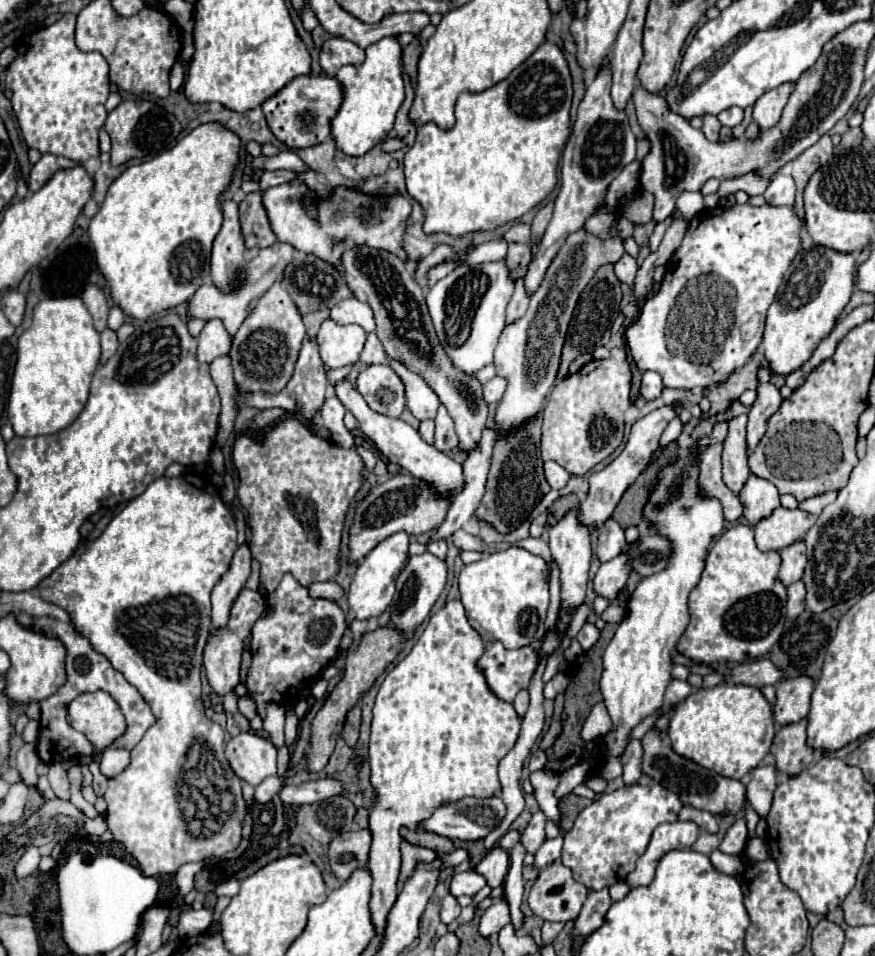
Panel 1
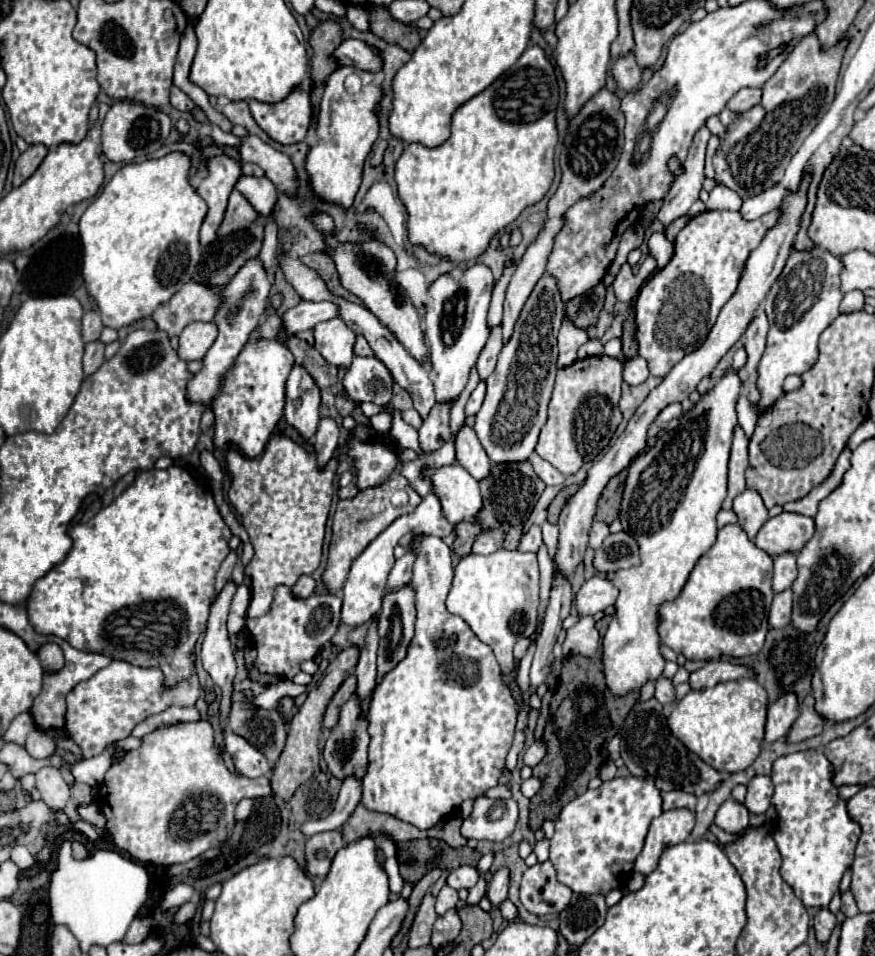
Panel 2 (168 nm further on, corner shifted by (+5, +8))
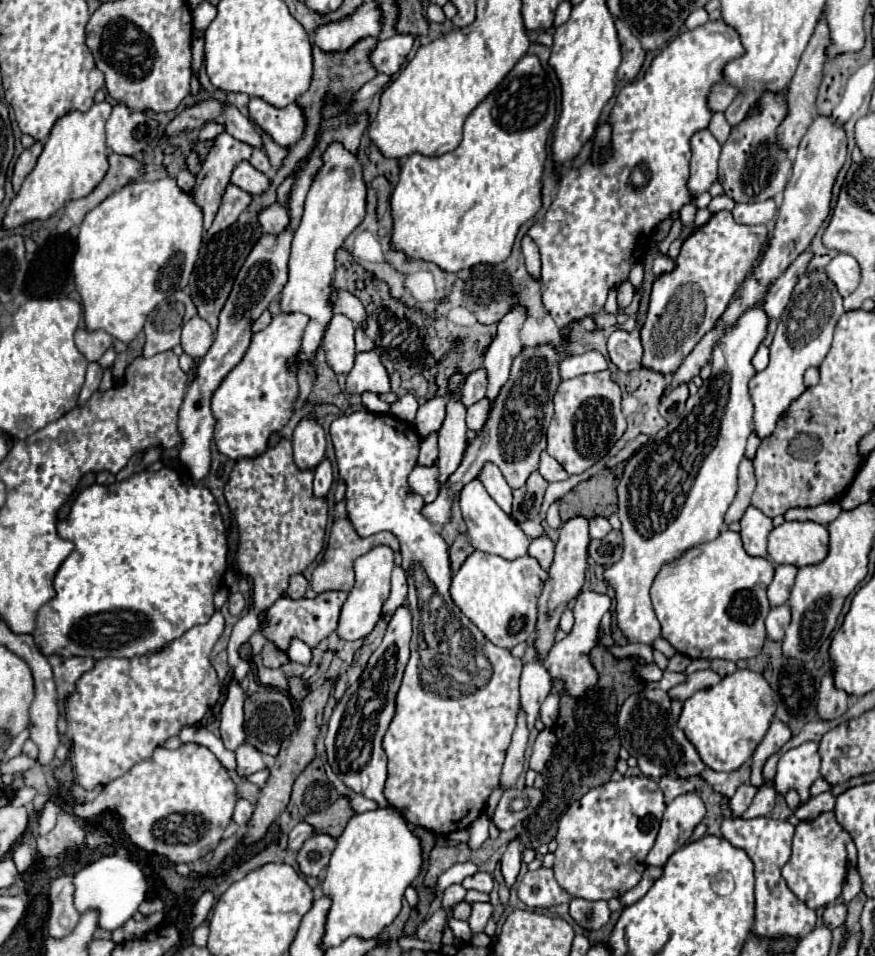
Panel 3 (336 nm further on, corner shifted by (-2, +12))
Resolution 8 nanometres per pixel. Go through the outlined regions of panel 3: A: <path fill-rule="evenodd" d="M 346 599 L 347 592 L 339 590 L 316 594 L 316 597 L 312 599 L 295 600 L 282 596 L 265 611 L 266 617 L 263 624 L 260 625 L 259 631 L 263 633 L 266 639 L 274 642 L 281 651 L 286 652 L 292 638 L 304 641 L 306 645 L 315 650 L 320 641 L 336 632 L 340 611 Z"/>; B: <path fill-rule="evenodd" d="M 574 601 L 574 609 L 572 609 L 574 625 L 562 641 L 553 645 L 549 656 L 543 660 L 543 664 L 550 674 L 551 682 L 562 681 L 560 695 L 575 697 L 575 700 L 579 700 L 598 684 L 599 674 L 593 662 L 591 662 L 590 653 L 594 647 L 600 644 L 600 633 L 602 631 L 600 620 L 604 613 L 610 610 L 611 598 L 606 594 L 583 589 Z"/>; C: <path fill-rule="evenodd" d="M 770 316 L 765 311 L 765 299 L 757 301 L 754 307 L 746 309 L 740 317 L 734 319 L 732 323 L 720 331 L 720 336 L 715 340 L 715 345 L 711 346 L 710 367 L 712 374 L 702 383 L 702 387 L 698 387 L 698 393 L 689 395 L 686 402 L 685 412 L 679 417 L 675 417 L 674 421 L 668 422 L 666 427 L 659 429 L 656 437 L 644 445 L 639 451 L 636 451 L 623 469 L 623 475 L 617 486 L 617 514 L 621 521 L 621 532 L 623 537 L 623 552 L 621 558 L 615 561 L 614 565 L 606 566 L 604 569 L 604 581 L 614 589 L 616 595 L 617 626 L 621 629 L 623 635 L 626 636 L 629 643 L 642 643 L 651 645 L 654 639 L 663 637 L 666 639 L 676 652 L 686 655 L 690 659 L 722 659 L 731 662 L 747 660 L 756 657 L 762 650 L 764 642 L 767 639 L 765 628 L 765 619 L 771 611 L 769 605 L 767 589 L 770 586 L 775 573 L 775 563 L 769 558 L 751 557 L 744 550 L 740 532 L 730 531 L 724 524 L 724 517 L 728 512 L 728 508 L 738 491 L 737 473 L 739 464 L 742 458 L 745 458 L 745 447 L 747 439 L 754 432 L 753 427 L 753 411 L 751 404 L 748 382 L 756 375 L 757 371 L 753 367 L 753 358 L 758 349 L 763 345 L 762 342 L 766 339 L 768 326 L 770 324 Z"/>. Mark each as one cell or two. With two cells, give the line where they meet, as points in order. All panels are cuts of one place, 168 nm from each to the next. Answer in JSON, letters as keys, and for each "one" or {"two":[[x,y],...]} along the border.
{"A":"one","B":"one","C":{"two":[[724,526],[711,540],[686,548],[669,560],[655,575],[648,592],[661,635]]}}

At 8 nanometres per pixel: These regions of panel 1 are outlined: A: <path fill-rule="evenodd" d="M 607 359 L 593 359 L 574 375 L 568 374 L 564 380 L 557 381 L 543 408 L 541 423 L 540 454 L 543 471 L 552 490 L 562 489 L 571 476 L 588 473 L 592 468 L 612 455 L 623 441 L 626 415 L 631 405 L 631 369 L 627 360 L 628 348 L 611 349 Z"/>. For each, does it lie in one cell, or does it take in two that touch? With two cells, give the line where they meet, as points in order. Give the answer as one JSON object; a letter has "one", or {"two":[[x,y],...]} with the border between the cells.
{"A":{"two":[[543,462],[545,460],[553,460],[571,475]]}}

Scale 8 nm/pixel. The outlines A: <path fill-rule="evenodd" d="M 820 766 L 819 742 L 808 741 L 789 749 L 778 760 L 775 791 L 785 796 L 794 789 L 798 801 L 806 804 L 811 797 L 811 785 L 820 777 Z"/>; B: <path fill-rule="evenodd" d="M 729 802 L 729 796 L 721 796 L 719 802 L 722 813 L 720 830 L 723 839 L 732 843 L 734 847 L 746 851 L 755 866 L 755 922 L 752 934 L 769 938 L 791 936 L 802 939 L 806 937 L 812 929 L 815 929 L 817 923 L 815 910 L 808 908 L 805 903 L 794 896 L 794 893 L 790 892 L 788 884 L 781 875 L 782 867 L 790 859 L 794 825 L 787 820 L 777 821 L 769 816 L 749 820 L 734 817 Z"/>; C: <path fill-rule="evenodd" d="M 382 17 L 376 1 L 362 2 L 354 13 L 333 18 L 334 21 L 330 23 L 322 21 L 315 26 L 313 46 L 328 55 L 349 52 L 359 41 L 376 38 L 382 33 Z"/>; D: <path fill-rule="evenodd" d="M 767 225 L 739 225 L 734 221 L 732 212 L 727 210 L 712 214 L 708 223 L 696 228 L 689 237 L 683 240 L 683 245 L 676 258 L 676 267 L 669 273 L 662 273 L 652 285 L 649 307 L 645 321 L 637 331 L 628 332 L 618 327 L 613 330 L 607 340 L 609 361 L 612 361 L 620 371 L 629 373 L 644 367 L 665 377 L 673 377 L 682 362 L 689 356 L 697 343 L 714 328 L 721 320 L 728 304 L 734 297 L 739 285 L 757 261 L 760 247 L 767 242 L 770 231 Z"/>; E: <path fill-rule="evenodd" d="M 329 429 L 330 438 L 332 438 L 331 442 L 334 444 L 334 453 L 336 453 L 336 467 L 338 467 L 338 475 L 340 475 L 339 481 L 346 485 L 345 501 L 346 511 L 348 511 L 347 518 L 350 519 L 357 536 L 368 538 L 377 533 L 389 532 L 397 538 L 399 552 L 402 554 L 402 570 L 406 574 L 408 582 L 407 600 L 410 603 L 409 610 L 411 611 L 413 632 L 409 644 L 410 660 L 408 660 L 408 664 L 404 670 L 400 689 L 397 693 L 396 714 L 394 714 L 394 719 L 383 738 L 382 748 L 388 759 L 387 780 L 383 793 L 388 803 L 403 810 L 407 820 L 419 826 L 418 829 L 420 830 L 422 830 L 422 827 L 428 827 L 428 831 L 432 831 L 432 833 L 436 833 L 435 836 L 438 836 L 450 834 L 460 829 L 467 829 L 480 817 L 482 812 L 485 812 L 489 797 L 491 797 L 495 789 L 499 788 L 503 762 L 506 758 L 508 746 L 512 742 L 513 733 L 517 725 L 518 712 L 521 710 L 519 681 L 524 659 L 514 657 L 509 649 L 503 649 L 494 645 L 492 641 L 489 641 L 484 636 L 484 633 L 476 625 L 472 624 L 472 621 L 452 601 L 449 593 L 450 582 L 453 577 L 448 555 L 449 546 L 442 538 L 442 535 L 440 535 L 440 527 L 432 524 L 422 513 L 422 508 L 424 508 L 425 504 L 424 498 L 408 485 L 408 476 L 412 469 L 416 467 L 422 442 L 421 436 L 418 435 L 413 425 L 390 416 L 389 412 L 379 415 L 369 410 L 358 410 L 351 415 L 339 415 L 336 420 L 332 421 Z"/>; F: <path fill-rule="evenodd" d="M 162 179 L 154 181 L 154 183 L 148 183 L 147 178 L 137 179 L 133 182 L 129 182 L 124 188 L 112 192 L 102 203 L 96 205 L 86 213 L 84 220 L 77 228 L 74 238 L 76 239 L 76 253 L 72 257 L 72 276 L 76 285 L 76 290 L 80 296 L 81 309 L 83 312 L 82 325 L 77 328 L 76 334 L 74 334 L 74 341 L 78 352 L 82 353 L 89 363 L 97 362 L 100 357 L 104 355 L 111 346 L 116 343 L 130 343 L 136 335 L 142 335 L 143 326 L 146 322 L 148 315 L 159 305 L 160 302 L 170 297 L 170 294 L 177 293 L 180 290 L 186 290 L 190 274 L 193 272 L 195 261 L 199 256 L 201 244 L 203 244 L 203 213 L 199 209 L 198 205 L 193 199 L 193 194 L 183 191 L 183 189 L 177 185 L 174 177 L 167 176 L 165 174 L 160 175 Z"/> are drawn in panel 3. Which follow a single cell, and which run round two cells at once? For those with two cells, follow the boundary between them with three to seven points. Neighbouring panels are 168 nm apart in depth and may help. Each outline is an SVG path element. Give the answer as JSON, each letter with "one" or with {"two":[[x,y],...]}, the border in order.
{"A":"one","B":"one","C":"one","D":{"two":[[638,330],[642,347],[640,360],[642,366]]},"E":"one","F":{"two":[[82,325],[91,331],[104,331],[116,342]]}}

